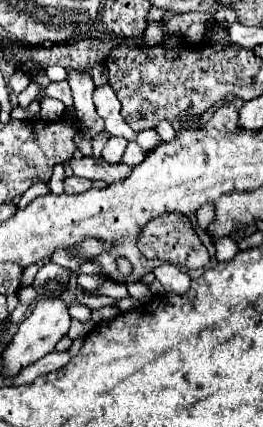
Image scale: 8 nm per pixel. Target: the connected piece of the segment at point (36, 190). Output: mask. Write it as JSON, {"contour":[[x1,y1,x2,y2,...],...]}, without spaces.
{"contour":[[35,183,35,185,31,185,31,187,21,195,19,207,27,207,27,203,31,203,35,197,47,195,47,193,49,193,49,185,47,185,47,183]]}

